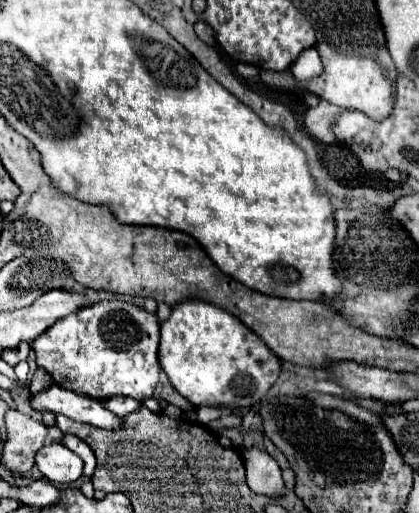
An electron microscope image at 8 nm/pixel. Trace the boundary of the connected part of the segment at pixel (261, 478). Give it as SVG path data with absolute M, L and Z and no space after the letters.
M246 449L242 451L242 459L246 465L248 487L254 493L268 495L268 497L282 497L286 493L282 471L266 451Z

